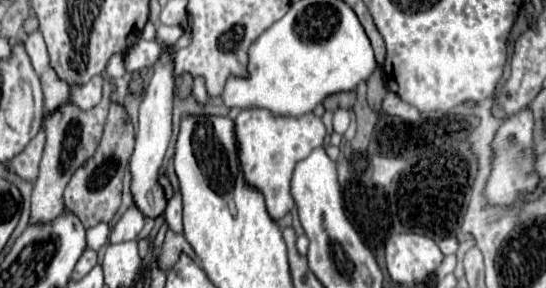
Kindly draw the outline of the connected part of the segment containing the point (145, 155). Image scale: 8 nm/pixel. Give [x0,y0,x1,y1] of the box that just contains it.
[129,53,175,219]

